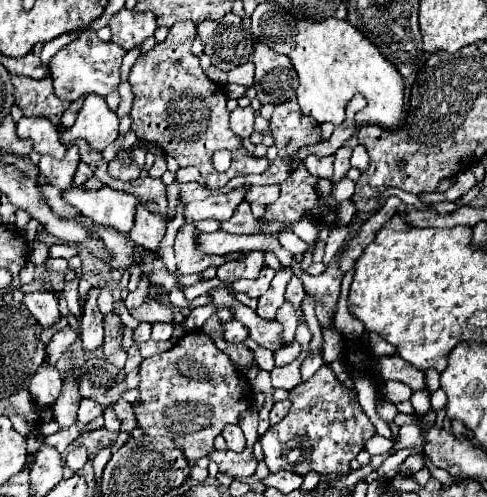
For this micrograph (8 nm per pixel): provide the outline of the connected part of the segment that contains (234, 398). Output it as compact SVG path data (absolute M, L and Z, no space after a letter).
M201 330L185 334L171 350L145 358L139 364L139 380L139 400L133 404L137 426L149 438L171 436L173 444L179 446L183 456L187 456L189 464L197 462L203 456L209 456L213 450L213 440L221 434L223 426L237 422L239 414L253 404L253 392L249 388L249 382L237 372L231 358L219 348L215 348L213 340Z

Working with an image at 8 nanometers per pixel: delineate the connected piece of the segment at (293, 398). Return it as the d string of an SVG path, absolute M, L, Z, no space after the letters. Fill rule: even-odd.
M321 366L307 382L289 392L289 414L259 438L265 464L271 472L291 470L305 476L309 470L319 474L347 474L349 462L375 436L375 426L357 404L355 396L335 378L329 366ZM319 382L319 384L313 384Z

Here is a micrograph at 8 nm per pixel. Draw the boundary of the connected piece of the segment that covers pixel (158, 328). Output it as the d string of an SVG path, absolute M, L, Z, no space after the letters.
M153 324L151 328L151 340L169 340L173 334L173 324Z

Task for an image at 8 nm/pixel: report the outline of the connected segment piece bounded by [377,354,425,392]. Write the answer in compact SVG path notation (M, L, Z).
M397 354L395 356L381 356L381 358L377 358L377 364L379 364L379 378L381 380L403 382L413 392L425 390L425 372L419 372L419 376L415 378L415 370L411 368L411 364L403 362L401 356L397 356Z

